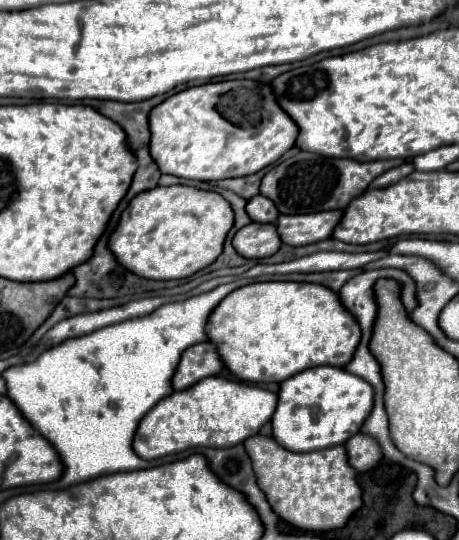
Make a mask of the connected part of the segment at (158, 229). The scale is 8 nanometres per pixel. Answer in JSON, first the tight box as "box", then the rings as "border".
{"box":[110,185,232,281],"border":[[[190,185],[154,187],[130,201],[120,225],[110,235],[110,249],[120,265],[140,277],[156,281],[184,279],[216,261],[232,225],[232,205],[216,191]]]}

